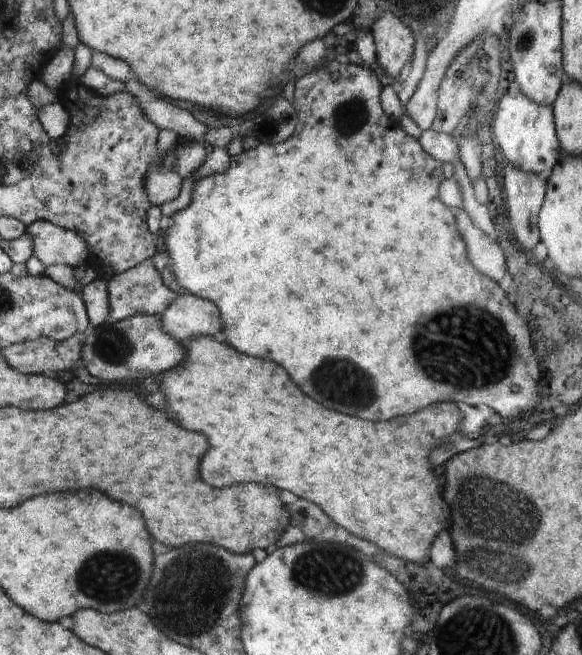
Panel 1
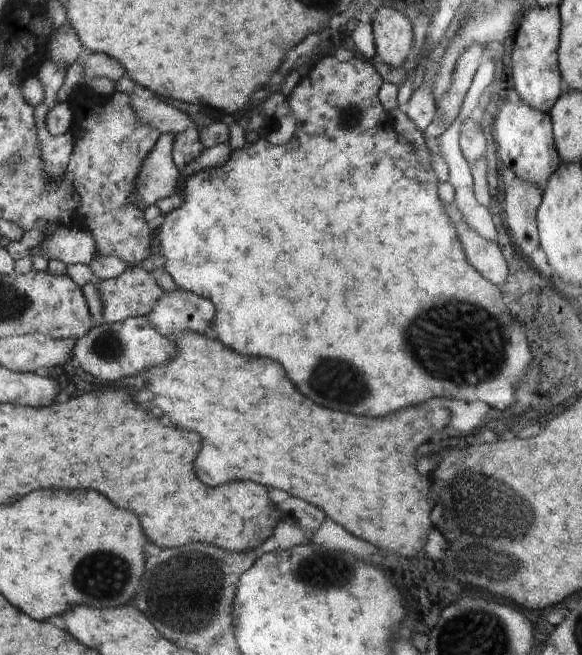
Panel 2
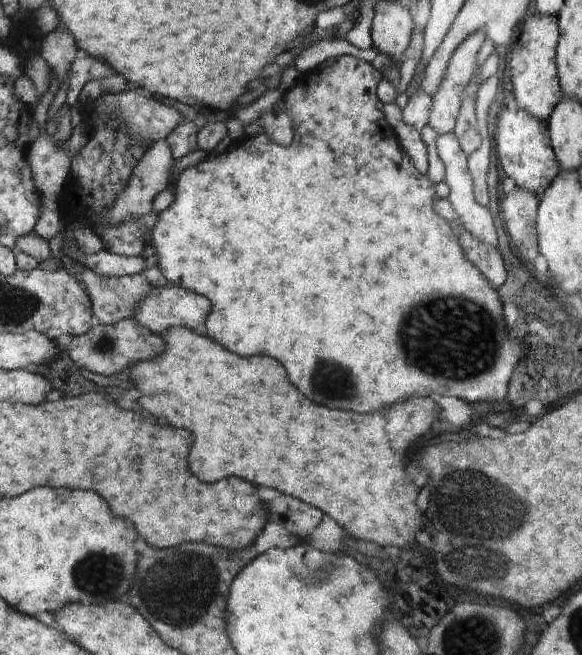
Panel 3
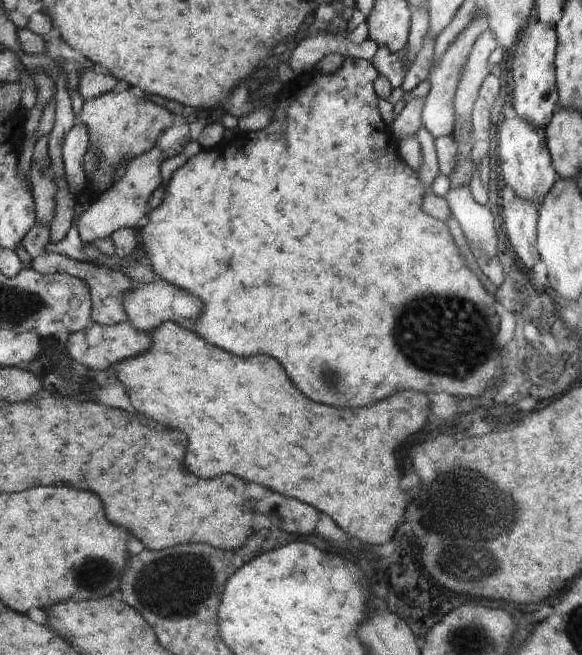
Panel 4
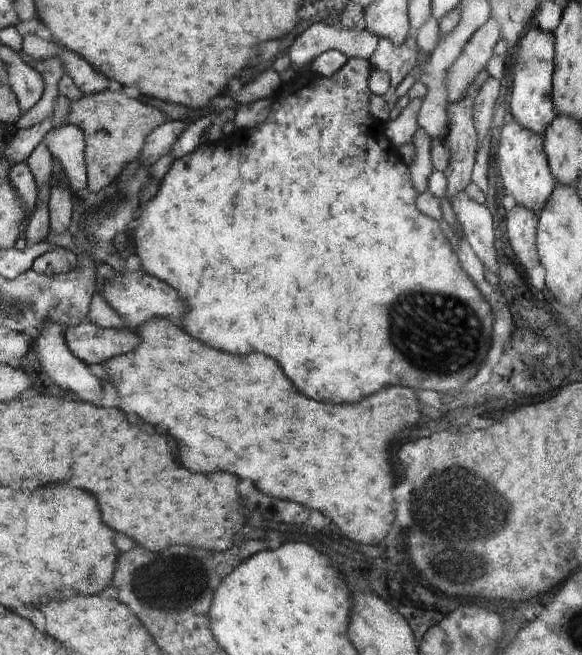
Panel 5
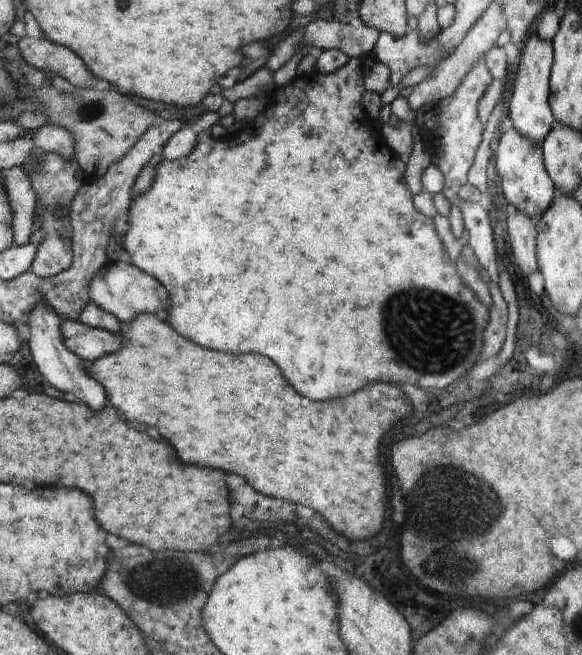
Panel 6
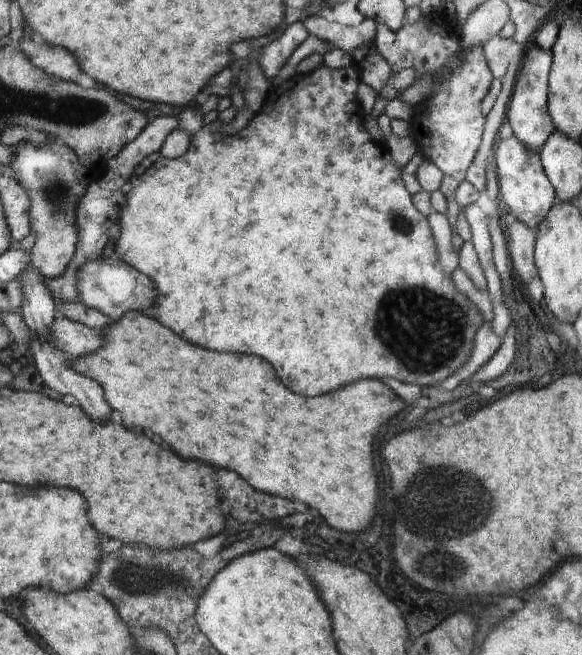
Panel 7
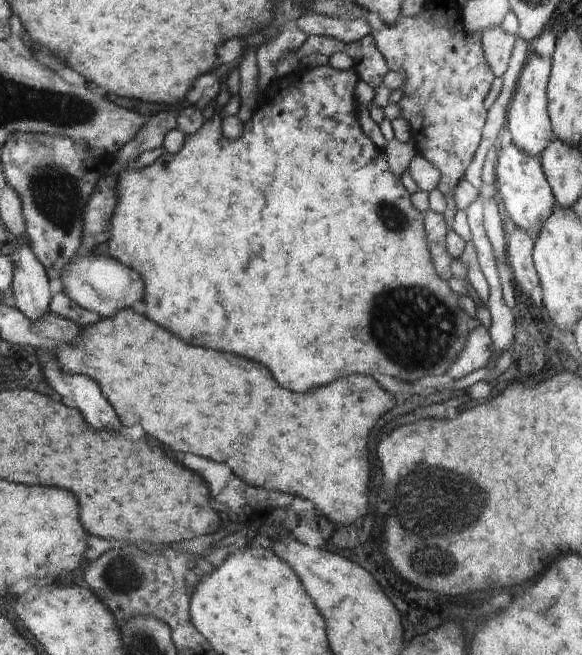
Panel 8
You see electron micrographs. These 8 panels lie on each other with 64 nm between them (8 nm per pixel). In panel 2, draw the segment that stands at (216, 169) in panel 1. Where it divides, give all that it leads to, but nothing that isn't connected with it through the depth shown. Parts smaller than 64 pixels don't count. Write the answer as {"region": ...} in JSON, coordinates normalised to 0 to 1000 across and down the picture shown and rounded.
{"region":[[[392,218],[369,221],[361,227],[351,227],[344,237],[318,249],[313,256],[306,256],[304,290],[292,299],[271,304],[266,310],[277,325],[285,327],[313,313],[316,278],[320,278],[323,269],[330,269],[330,266],[337,266],[337,263],[344,263],[344,260],[368,256],[368,253],[375,253],[375,250],[381,253],[381,250],[392,244],[392,238],[395,238],[397,234],[399,226]]]}

